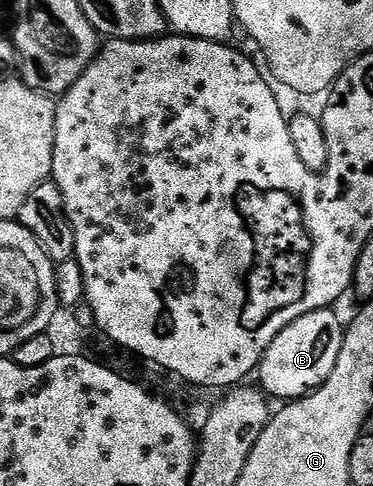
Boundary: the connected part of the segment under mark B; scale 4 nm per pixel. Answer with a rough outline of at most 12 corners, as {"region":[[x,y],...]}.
{"region":[[335,308],[302,315],[270,343],[259,388],[313,393],[334,371],[345,326]]}

